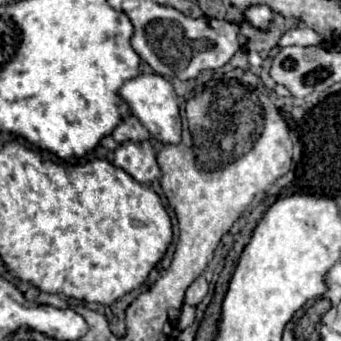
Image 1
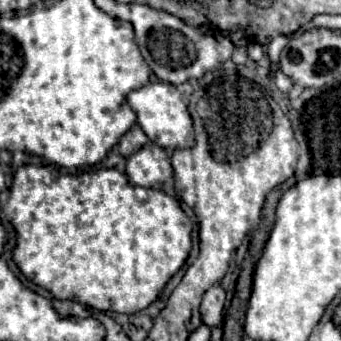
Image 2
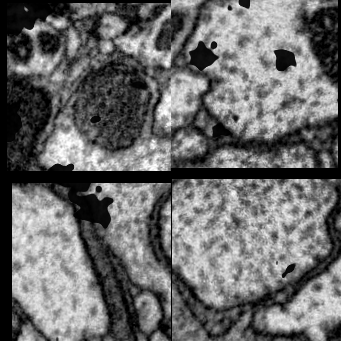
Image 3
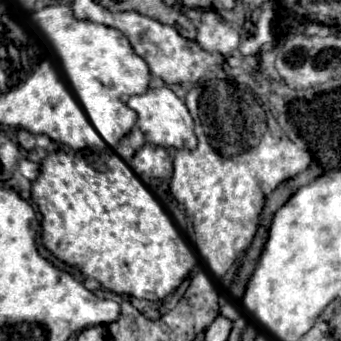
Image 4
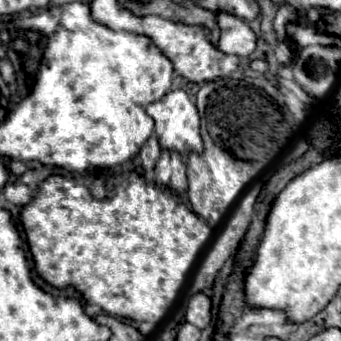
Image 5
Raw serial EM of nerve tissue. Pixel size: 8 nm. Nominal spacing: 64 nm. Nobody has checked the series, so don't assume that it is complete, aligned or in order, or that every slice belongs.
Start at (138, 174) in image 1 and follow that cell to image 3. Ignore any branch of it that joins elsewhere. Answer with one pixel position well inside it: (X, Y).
(187, 145)

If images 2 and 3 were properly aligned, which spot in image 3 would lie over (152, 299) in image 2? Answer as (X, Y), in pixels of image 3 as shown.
(202, 296)

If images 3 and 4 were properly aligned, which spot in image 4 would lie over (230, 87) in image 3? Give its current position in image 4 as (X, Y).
(102, 109)

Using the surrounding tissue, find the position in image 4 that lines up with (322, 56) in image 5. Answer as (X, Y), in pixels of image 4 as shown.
(307, 43)

